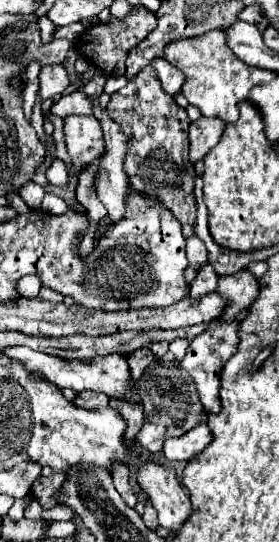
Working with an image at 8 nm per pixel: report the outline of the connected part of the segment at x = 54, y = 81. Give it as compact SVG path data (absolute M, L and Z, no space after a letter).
M62 64L42 66L40 70L40 98L42 100L60 96L68 84L70 84L70 78Z

